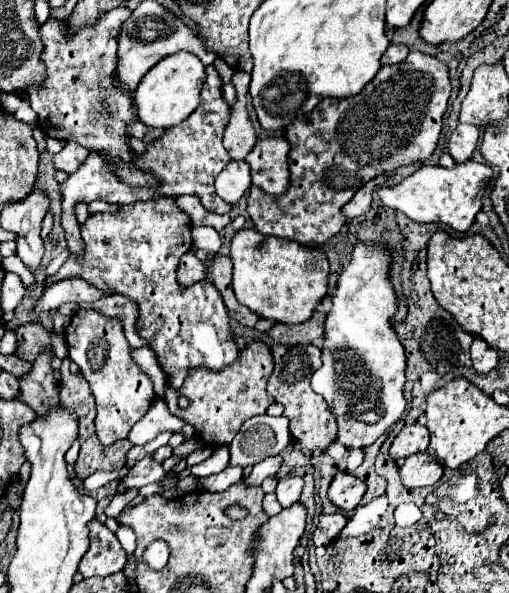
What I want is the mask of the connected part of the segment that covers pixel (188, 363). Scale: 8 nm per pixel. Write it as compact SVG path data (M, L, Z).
M175 198L135 202L123 206L119 214L89 216L81 226L87 248L83 264L69 258L57 274L47 276L43 282L43 288L49 288L49 284L55 284L57 280L81 276L95 288L123 294L137 302L137 332L141 338L147 334L147 348L155 352L173 390L183 386L191 370L207 368L219 372L231 366L239 356L235 334L229 326L229 314L215 284L197 282L193 286L181 286L175 278L179 258L193 244L189 226L191 220L177 208Z

